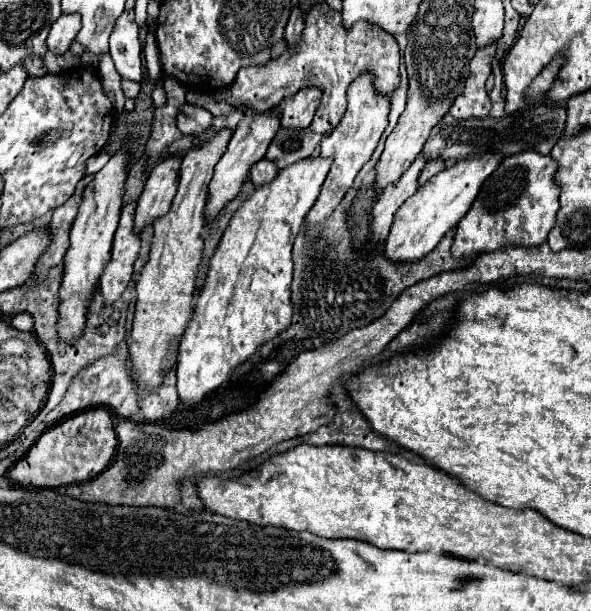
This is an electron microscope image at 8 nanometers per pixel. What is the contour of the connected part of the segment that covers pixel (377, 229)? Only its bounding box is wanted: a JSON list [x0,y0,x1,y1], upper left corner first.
[372,153,428,241]

